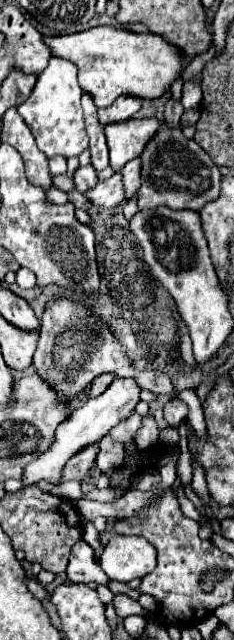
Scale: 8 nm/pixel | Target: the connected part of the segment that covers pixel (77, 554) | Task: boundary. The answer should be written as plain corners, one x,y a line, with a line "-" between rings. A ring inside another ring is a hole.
79,541
71,549
69,557
69,567
67,567
67,579
71,583
97,583
97,585
109,585
109,577
99,569
99,565
93,563
93,549
85,543

